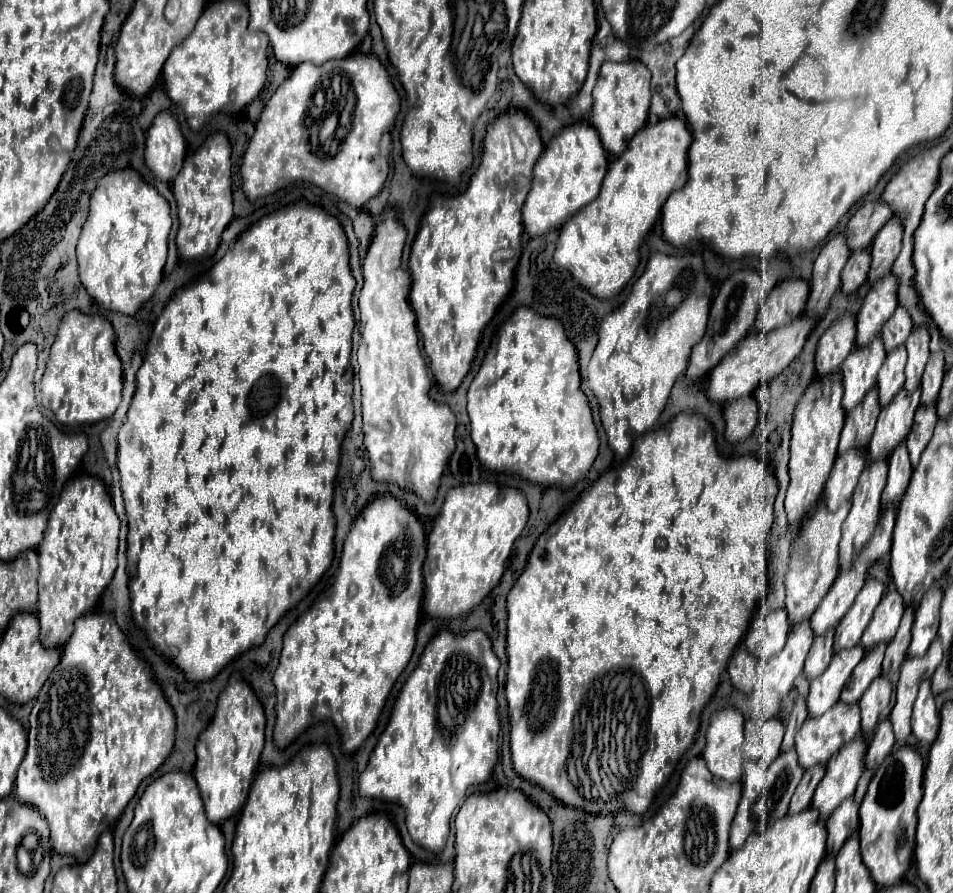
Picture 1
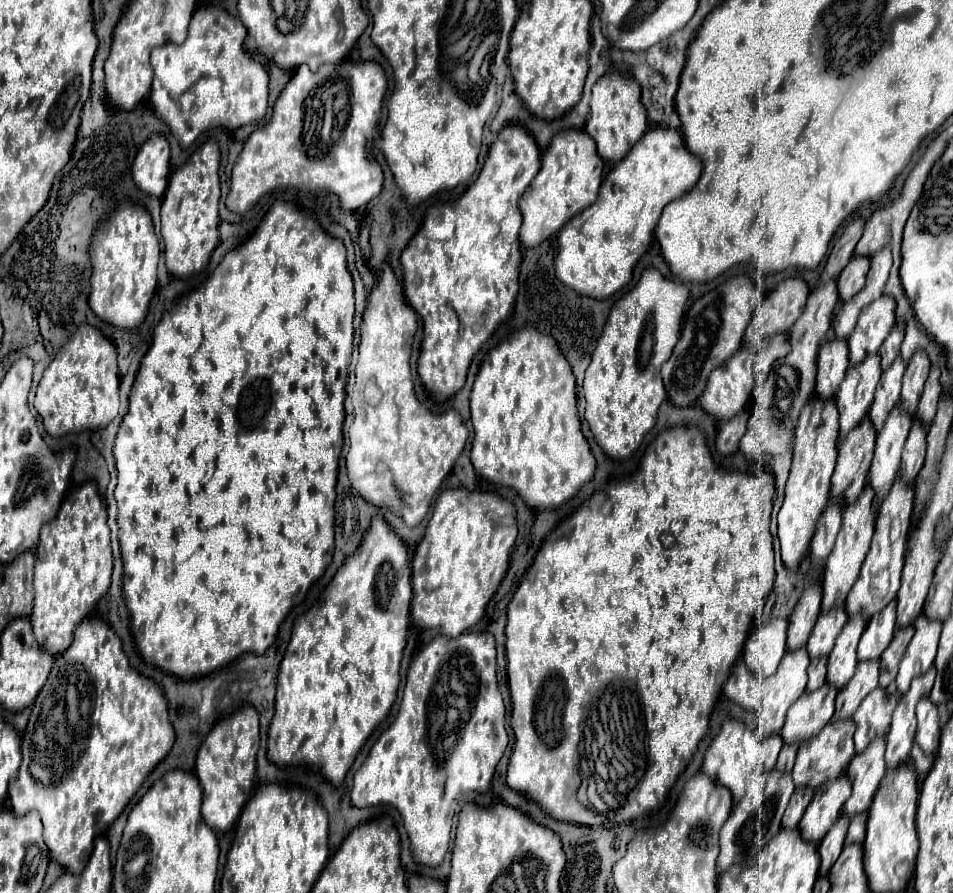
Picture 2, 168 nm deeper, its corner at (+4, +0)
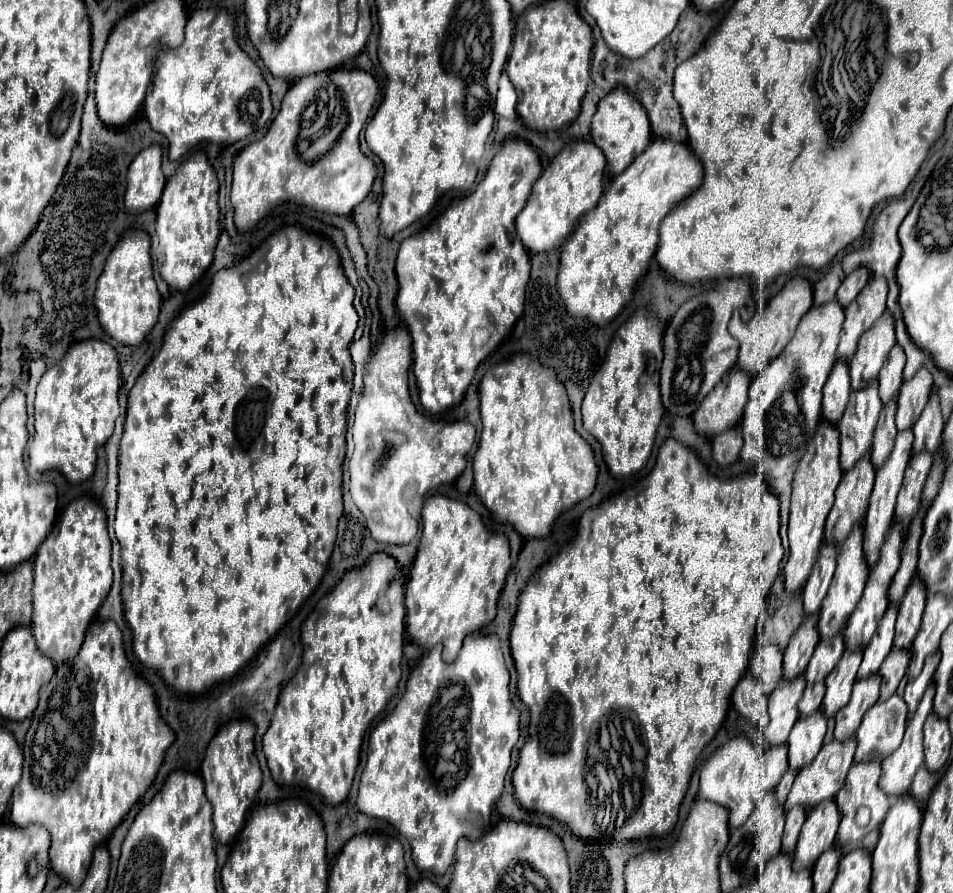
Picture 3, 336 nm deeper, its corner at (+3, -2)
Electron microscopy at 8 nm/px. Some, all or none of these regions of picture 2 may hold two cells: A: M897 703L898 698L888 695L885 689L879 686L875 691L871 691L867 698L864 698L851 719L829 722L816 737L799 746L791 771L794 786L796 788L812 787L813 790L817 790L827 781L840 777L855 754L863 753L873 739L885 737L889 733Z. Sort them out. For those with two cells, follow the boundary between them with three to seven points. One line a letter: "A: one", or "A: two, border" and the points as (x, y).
A: two, border (851, 719), (855, 725), (852, 739), (856, 753)

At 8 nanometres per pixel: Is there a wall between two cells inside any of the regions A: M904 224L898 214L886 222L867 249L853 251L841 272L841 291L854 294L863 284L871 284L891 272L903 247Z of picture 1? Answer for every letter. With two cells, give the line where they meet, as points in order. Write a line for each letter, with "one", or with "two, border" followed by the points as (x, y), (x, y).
A: two, border (869, 248), (871, 262), (866, 282)

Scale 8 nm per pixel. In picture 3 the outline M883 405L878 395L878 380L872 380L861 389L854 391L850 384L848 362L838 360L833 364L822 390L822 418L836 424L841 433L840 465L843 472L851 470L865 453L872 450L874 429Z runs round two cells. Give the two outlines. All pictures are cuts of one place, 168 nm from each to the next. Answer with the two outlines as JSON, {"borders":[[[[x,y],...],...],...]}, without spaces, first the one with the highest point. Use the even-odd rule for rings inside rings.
{"borders":[[[[838,360],[833,364],[831,372],[822,390],[822,418],[838,424],[852,391],[848,362]]],[[[878,380],[849,394],[847,406],[836,424],[841,433],[840,465],[843,472],[851,470],[865,453],[872,450],[874,429],[883,405],[878,395]]]]}

